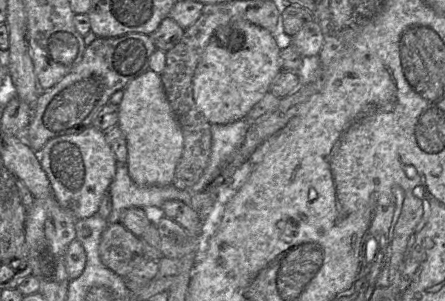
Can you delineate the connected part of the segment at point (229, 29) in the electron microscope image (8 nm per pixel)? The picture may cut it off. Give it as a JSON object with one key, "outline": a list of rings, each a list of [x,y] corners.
{"outline":[[[243,19],[219,26],[195,70],[192,89],[197,109],[210,124],[228,124],[246,117],[281,72],[281,49],[266,29]]]}

